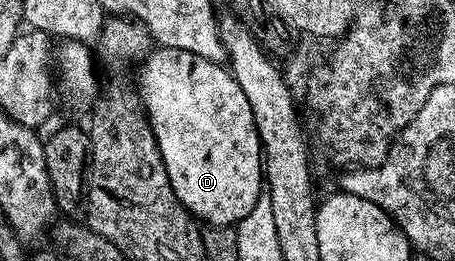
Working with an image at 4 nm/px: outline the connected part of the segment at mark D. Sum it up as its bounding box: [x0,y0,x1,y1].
[139,47,263,226]

